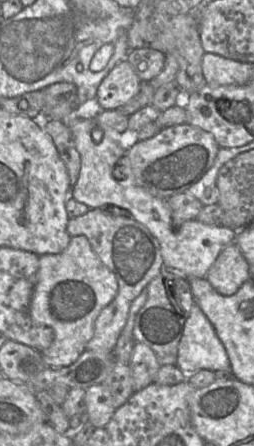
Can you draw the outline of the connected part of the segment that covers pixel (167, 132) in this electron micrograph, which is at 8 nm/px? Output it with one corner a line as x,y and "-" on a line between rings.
184,123
162,128
154,137
137,141
125,156
130,161
135,184
155,197
168,199
197,183
212,167
219,148
211,133

